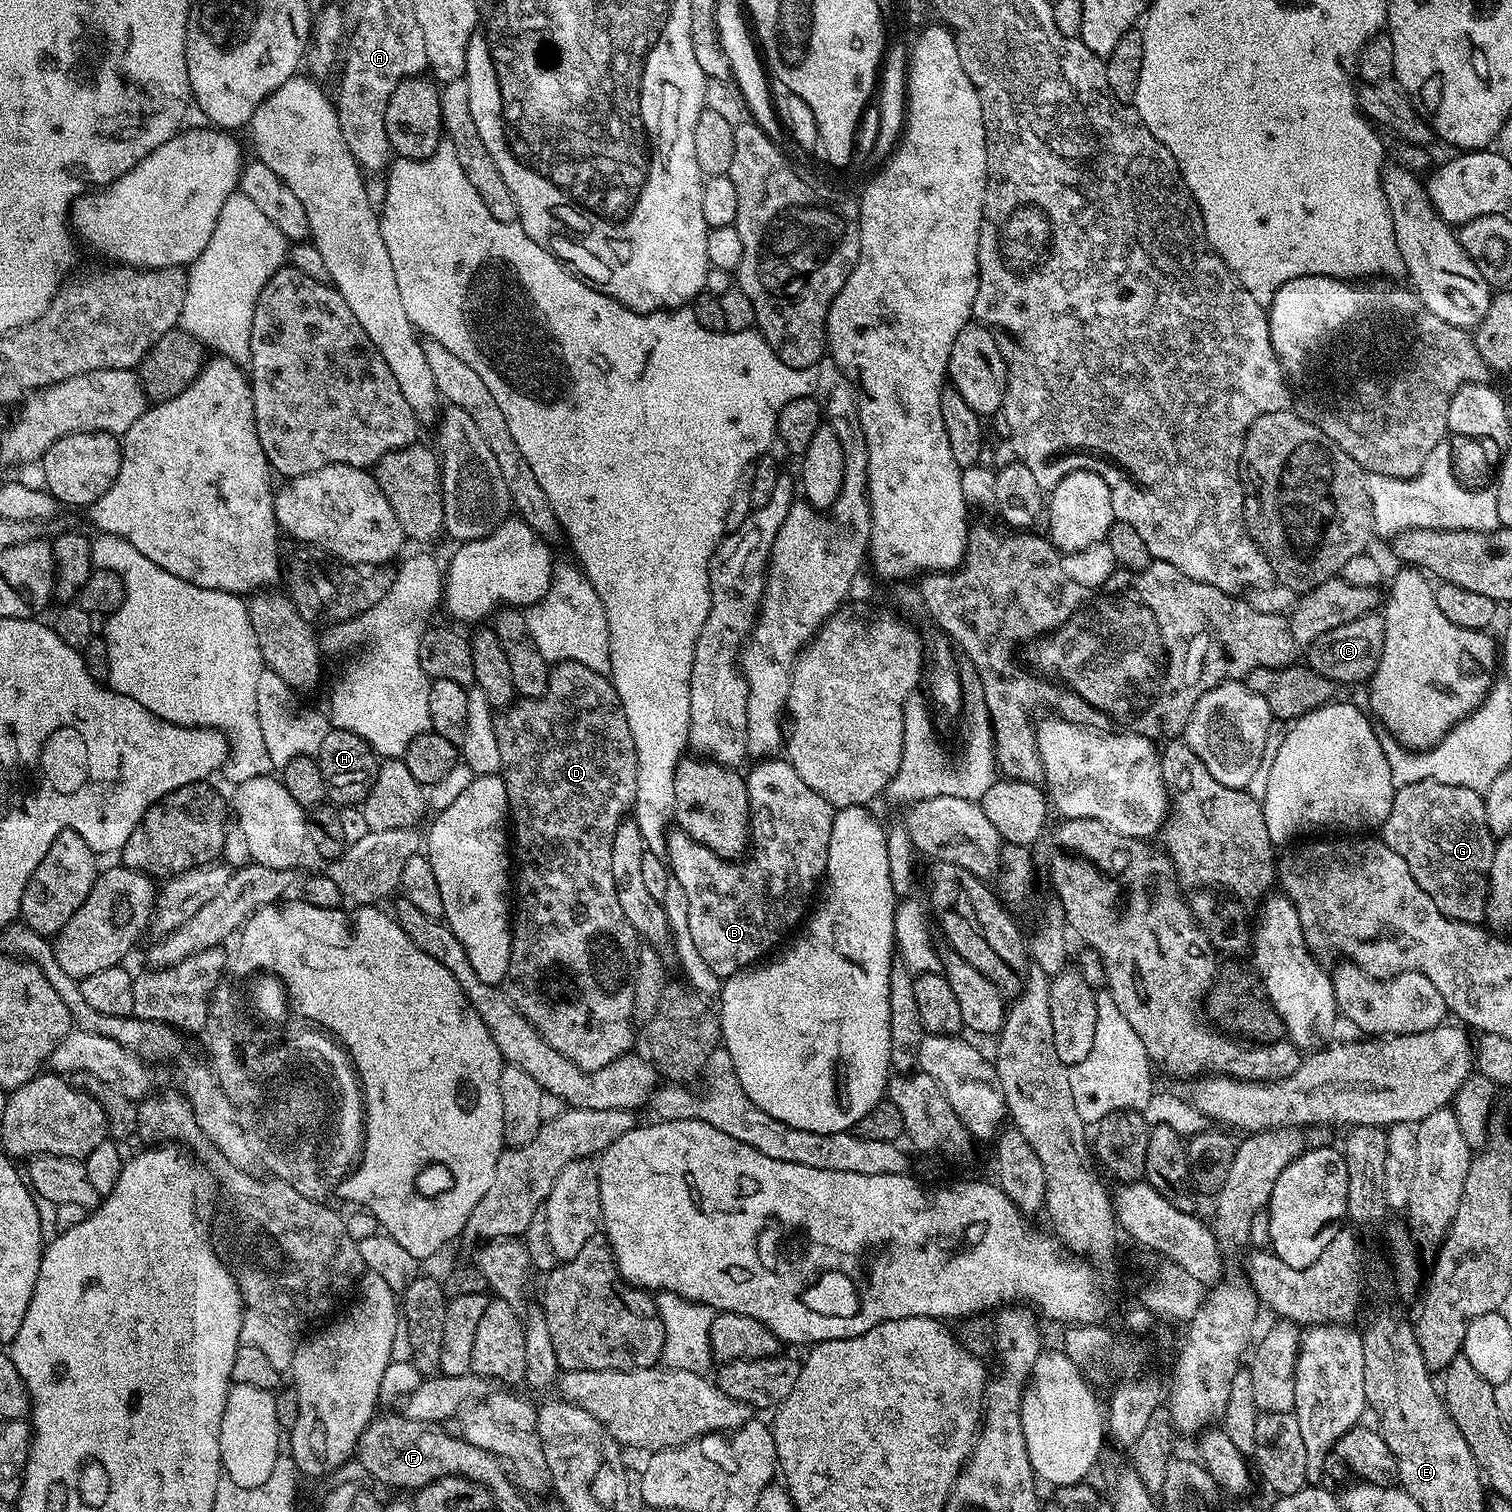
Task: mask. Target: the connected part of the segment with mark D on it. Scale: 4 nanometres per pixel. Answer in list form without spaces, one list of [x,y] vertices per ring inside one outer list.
[[[569,660],[559,661],[548,673],[548,689],[541,696],[535,698],[520,698],[508,705],[496,716],[496,733],[498,734],[498,751],[502,753],[502,762],[500,763],[499,775],[504,777],[504,785],[506,786],[506,794],[508,795],[508,811],[510,813],[510,824],[514,829],[514,856],[521,860],[520,877],[515,877],[514,892],[520,895],[520,901],[514,904],[514,923],[512,925],[512,953],[510,954],[510,966],[508,967],[508,979],[506,981],[506,995],[509,1000],[515,1004],[516,1009],[529,1020],[546,1042],[550,1042],[550,1046],[554,1046],[554,1050],[558,1050],[558,1054],[562,1054],[570,1062],[574,1062],[574,1066],[578,1066],[584,1072],[593,1072],[594,1070],[602,1070],[602,1066],[610,1066],[610,1062],[614,1062],[620,1056],[629,1055],[633,1051],[632,1043],[636,1040],[637,1025],[634,1023],[634,982],[636,981],[636,953],[638,951],[638,937],[634,926],[630,926],[630,922],[626,918],[626,914],[622,914],[622,905],[618,902],[618,890],[614,890],[614,870],[610,868],[610,850],[614,846],[614,834],[618,830],[618,826],[623,820],[635,809],[636,795],[638,794],[638,754],[634,750],[634,734],[630,734],[630,722],[626,722],[626,710],[624,702],[618,698],[616,688],[613,686],[611,679],[603,672],[595,672],[590,670],[590,666],[582,666],[582,662],[570,662]]]

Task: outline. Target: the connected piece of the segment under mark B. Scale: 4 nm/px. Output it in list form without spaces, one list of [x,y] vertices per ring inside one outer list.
[[[760,758],[753,764],[756,765],[746,772],[752,815],[750,851],[747,855],[737,861],[724,860],[714,854],[714,850],[694,842],[694,838],[685,832],[672,830],[666,837],[666,863],[674,882],[682,886],[690,902],[690,938],[694,938],[694,946],[698,946],[698,954],[702,954],[706,966],[710,966],[710,970],[714,970],[714,974],[721,978],[735,976],[737,972],[767,957],[767,952],[796,923],[799,925],[805,919],[809,911],[808,899],[816,883],[819,880],[821,883],[828,870],[830,830],[834,815],[832,805],[822,798],[822,794],[810,790],[802,778],[798,778],[798,770],[794,770],[787,758]]]

